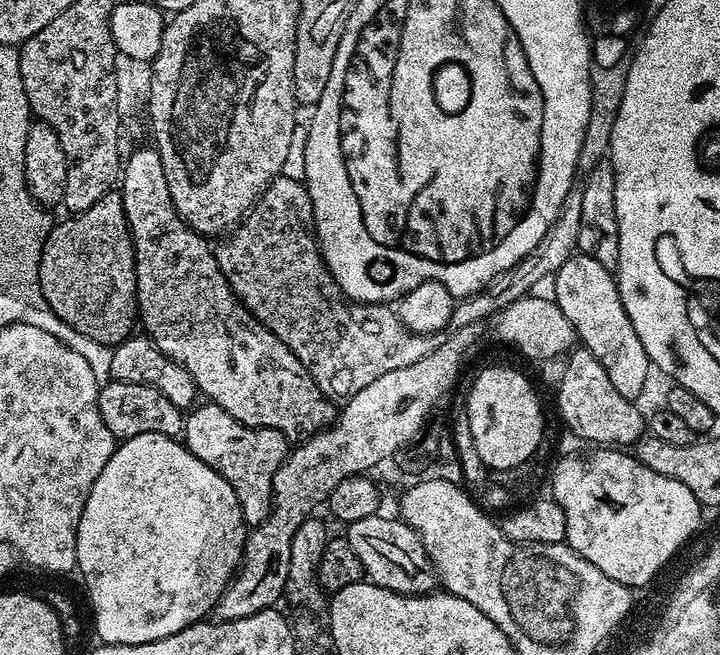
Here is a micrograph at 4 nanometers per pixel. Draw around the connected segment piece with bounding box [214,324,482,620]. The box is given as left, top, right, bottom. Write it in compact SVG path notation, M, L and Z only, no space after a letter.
M471 324L465 328L457 328L434 350L434 354L426 354L426 358L414 362L411 366L398 366L398 370L390 370L390 374L382 374L382 378L374 378L370 386L362 386L358 394L347 397L339 409L338 415L323 432L307 437L299 446L289 451L285 461L280 465L272 479L272 509L260 524L249 531L244 542L244 555L240 561L232 581L218 598L214 609L216 620L233 620L246 618L250 614L258 614L262 610L279 605L284 596L286 573L290 570L290 542L294 542L294 530L302 526L304 520L313 515L316 507L327 501L328 495L338 486L338 482L346 482L351 476L363 476L371 473L371 468L379 466L383 460L391 461L400 448L411 445L421 435L420 427L428 420L432 407L451 390L460 376L460 367L464 364L464 351L476 340L482 331L481 325Z

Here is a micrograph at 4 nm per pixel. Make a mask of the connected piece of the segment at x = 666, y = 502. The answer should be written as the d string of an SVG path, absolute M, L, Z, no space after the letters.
M616 446L591 450L562 457L552 472L550 496L566 514L564 539L606 578L637 590L650 583L660 567L695 534L702 506L682 482L642 466L635 455L627 456L627 451Z

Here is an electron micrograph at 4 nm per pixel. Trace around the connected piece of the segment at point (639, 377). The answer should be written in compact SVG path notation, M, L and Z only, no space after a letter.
M615 275L604 276L604 280L600 280L600 288L588 288L588 308L584 308L584 324L580 324L580 331L576 335L579 343L588 348L590 354L598 358L598 362L602 362L602 370L606 370L614 390L618 390L622 398L636 402L648 384L650 361L634 326L628 328L630 318L624 320L625 314L626 306L622 306L620 287L616 285Z

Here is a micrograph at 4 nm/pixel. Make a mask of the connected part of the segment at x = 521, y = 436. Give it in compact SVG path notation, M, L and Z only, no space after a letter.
M492 364L489 368L484 368L476 376L476 381L472 384L472 389L468 392L468 405L466 411L470 418L470 434L474 434L474 450L478 450L478 458L482 458L482 462L486 462L488 468L494 470L510 470L519 464L529 463L533 459L532 456L540 448L540 443L544 440L544 408L540 405L540 400L536 397L536 392L532 389L532 384L519 372L516 368L507 368L504 364Z

